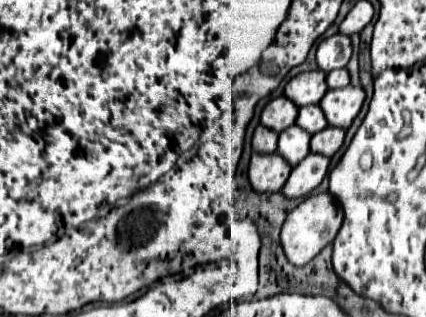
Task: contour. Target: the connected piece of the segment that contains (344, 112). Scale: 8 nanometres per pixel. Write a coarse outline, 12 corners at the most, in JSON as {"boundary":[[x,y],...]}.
{"boundary":[[329,89],[319,105],[331,127],[347,129],[365,91]]}

